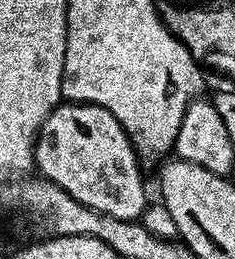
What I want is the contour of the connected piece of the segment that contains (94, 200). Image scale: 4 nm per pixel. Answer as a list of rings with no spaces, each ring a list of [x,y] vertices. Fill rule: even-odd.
[[[68,101],[56,106],[35,137],[33,166],[47,181],[69,192],[73,200],[105,216],[133,222],[142,219],[149,205],[143,174],[139,171],[141,159],[121,124],[100,106]]]

